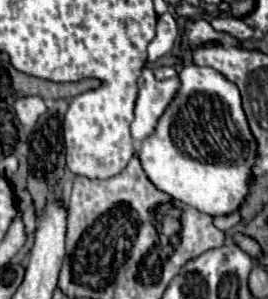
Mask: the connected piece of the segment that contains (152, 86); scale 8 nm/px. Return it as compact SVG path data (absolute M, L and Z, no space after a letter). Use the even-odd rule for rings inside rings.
M150 68L142 72L142 76L138 78L138 100L134 108L134 122L130 126L134 140L140 142L152 134L158 118L170 104L178 86L180 86L178 78L156 80Z

